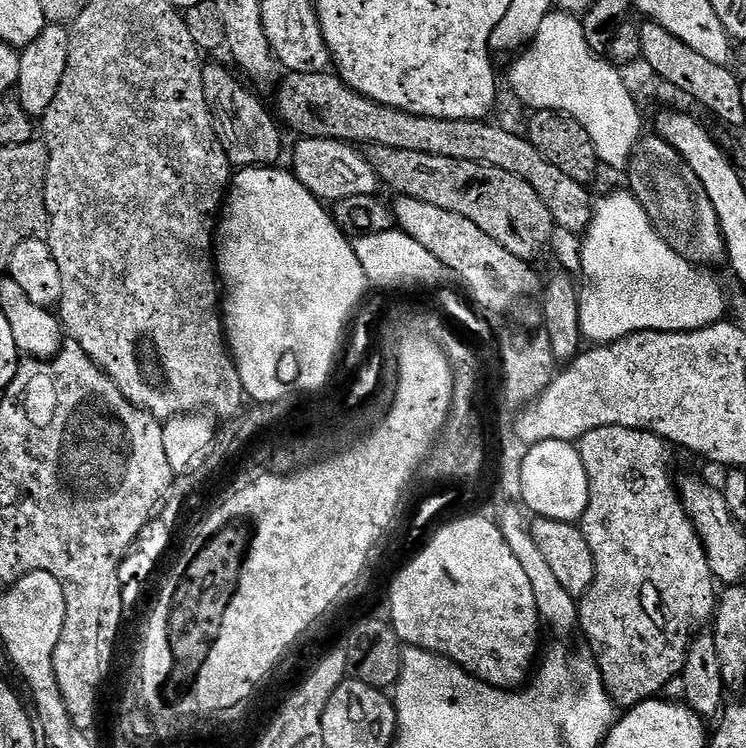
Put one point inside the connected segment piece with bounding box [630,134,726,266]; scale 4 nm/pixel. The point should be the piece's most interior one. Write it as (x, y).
(675, 201)

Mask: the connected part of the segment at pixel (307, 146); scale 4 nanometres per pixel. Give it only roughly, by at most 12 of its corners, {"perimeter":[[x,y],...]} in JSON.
{"perimeter":[[295,141],[291,171],[321,202],[376,196],[367,155]]}

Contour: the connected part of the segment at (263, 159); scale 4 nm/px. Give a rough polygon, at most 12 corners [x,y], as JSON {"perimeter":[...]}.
{"perimeter":[[205,63],[202,94],[236,170],[279,165],[282,128],[233,69]]}

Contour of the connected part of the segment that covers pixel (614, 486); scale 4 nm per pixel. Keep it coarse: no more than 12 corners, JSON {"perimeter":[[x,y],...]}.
{"perimeter":[[641,428],[579,440],[579,631],[617,709],[659,697],[718,581]]}

